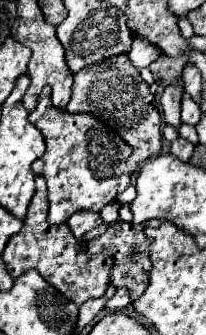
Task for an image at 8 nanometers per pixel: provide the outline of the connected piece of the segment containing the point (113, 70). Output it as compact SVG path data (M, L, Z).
M125 54L105 58L95 66L87 66L87 70L79 70L79 74L73 78L73 94L65 110L71 114L91 112L115 128L119 136L133 146L133 154L127 162L131 174L137 172L147 158L161 152L161 118L157 112L155 96L149 92L149 84L141 80L139 70L129 62Z

